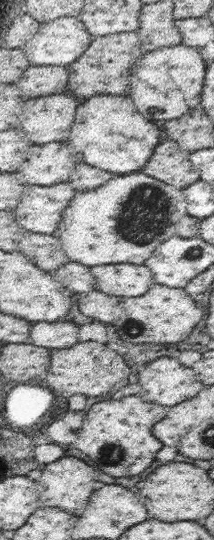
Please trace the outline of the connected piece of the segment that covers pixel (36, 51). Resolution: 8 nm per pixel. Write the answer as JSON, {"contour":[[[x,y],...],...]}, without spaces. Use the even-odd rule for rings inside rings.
{"contour":[[[59,16],[52,21],[43,22],[40,30],[27,39],[22,47],[31,65],[61,64],[62,67],[67,68],[87,50],[89,42],[91,42],[91,36],[82,20],[78,17]]]}

